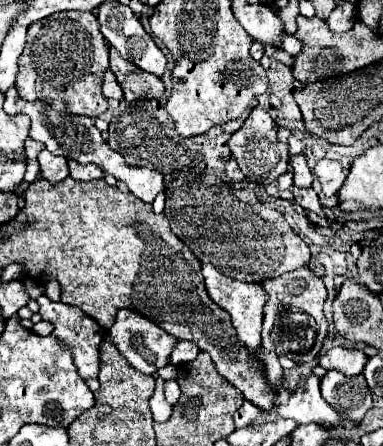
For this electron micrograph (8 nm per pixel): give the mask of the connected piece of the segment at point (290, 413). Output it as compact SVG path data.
M309 375L299 379L297 389L293 391L293 395L289 397L289 401L285 405L277 405L275 409L271 409L271 413L261 413L259 421L255 423L269 423L269 421L277 421L279 417L283 419L295 419L301 425L305 423L317 423L323 427L333 427L339 419L337 411L321 397L319 391L319 377L317 375Z

